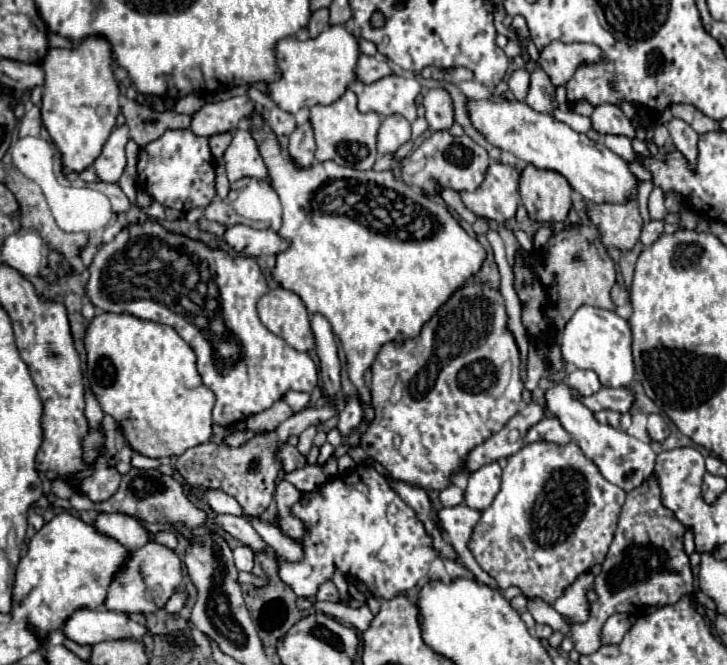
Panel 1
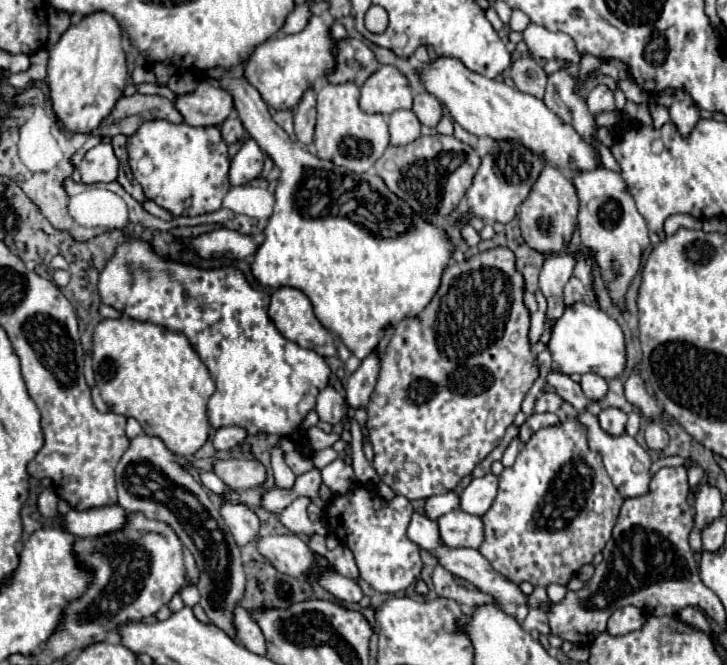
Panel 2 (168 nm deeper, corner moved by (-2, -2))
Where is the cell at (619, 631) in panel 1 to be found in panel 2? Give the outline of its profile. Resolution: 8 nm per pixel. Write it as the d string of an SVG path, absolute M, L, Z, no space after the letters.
M628 606L628 608L620 608L616 610L610 620L608 620L608 634L610 636L622 636L628 634L636 628L640 628L646 620L646 614L640 612L636 606Z

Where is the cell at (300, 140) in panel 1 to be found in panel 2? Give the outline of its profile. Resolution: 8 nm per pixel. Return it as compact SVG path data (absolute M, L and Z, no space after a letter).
M308 90L304 94L304 100L292 112L294 112L294 132L298 142L312 144L316 126L316 92Z

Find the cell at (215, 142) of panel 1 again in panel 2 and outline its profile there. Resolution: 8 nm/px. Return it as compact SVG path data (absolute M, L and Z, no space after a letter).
M232 112L232 116L220 126L220 132L222 132L222 138L226 144L234 144L244 136L244 126L236 112Z

